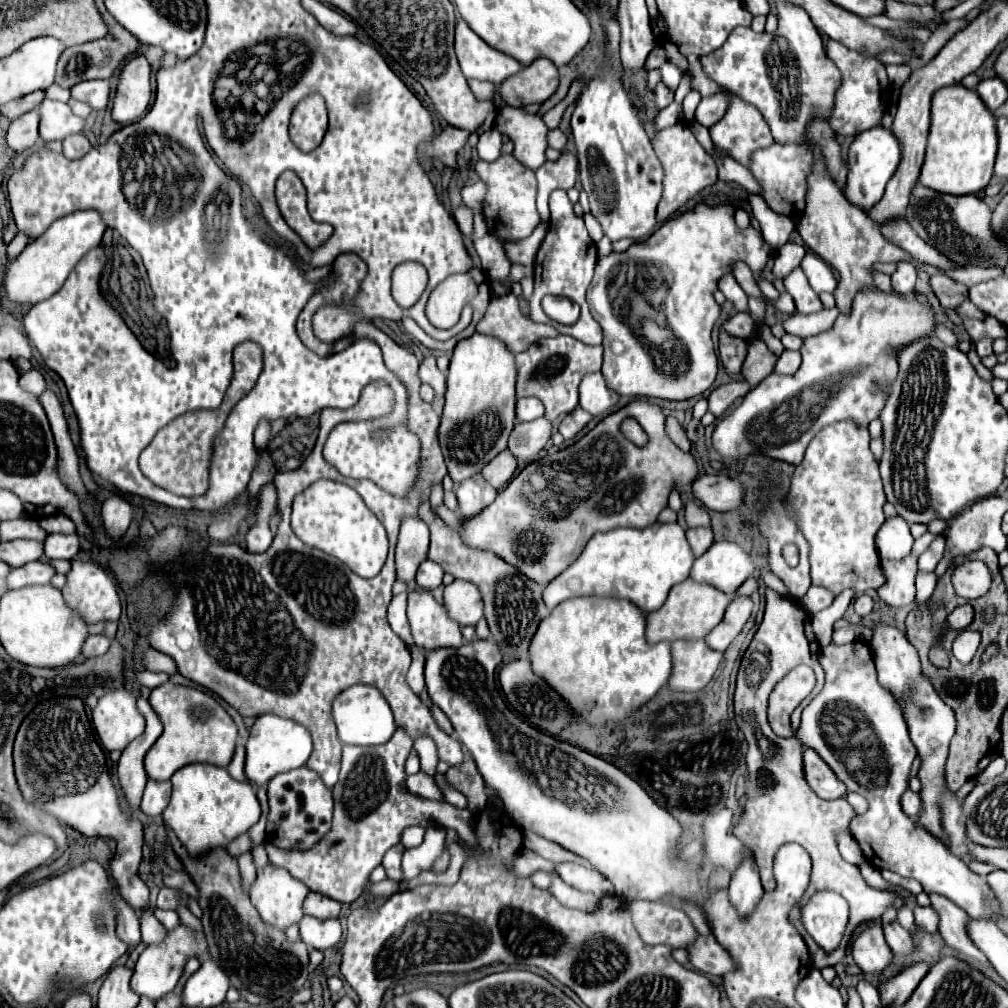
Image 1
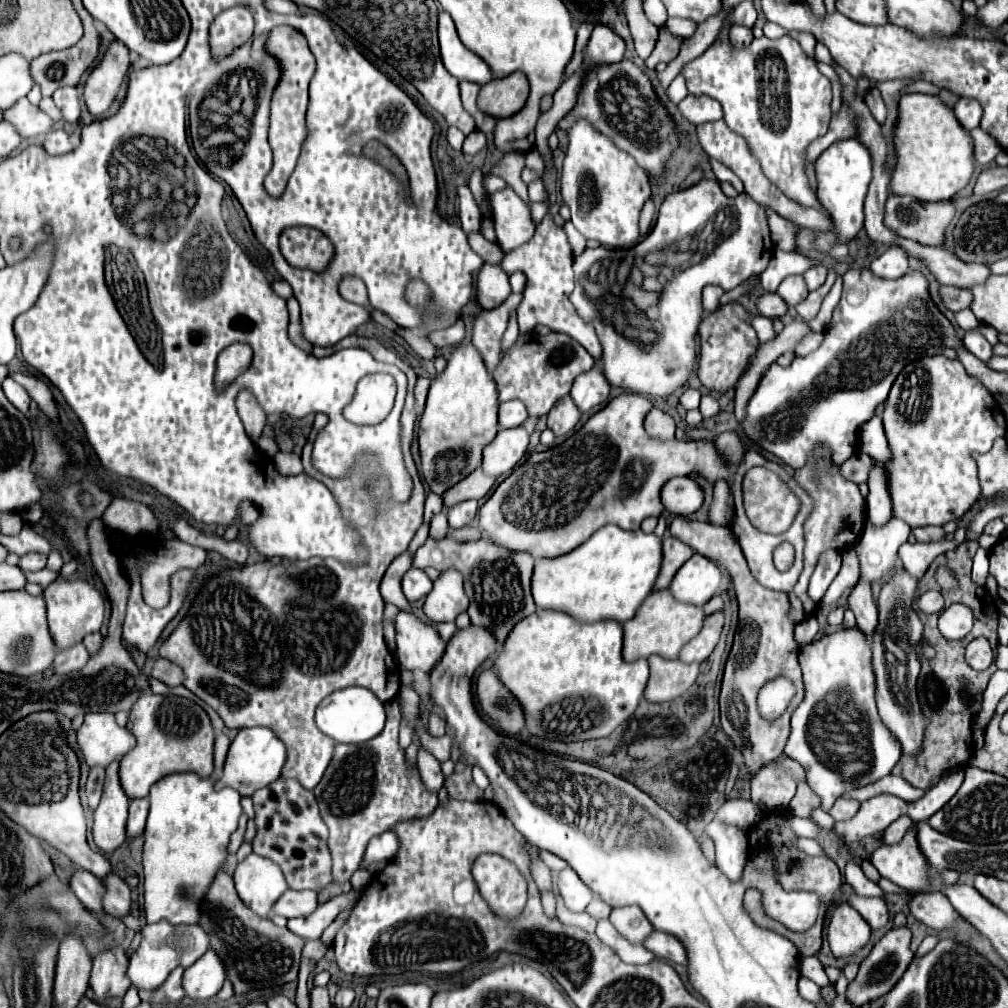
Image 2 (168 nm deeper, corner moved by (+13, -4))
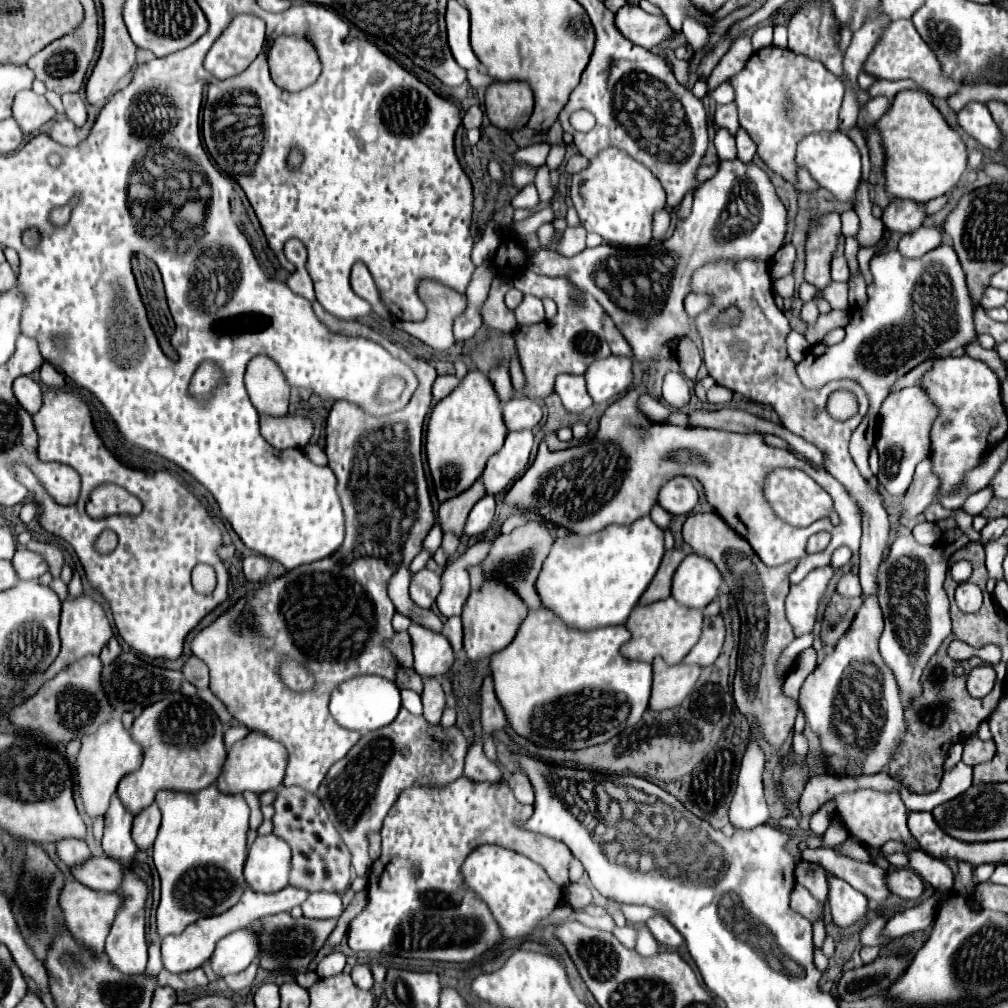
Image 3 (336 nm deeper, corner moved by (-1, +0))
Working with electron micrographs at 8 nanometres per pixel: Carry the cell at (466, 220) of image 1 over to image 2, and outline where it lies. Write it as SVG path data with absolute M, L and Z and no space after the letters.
M468 234L470 248L488 264L498 264L502 260L502 250L496 242L488 242L482 234Z

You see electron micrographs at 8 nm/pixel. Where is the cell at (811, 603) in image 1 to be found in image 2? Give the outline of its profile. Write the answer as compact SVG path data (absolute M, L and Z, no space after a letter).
M824 552L820 556L820 562L818 562L818 566L810 578L810 586L808 586L808 596L816 604L824 598L828 586L836 578L838 570L840 570L840 552Z

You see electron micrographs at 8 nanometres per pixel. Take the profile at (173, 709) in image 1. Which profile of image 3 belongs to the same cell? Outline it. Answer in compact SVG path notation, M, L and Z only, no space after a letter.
M176 692L156 704L150 704L134 720L130 732L132 738L144 748L144 760L136 772L120 780L118 796L122 804L134 812L134 816L154 802L160 788L198 792L200 788L214 784L226 760L222 722L198 696L190 698Z

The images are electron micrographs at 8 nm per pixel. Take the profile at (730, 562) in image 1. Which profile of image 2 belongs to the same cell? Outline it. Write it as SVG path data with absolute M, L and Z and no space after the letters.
M694 554L674 576L670 590L676 600L688 602L694 606L704 606L722 586L720 566L702 556Z

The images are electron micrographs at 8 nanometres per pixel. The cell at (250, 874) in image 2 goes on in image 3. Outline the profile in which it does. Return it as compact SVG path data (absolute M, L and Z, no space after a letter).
M274 834L258 836L250 846L244 878L254 892L278 892L288 886L290 848Z

